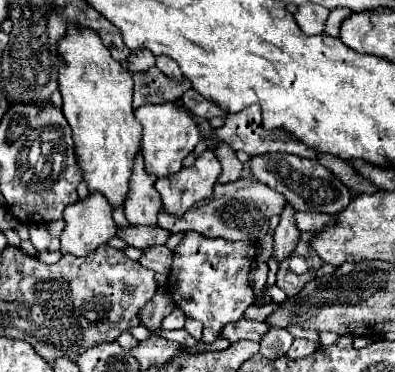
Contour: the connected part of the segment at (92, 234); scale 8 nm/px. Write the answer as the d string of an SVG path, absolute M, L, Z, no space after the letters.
M89 194L87 200L67 206L63 212L63 220L65 228L61 232L61 254L87 256L95 252L99 246L107 244L111 238L117 238L117 226L111 218L111 206L107 198L103 198L101 194Z

